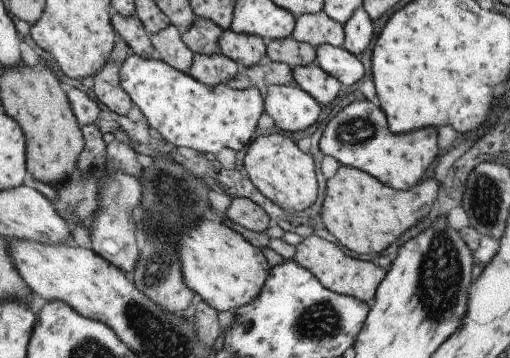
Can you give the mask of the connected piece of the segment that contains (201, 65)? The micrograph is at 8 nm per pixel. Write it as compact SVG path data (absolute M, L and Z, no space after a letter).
M221 52L211 55L194 53L188 73L197 81L216 88L219 84L227 85L239 70L240 65Z

